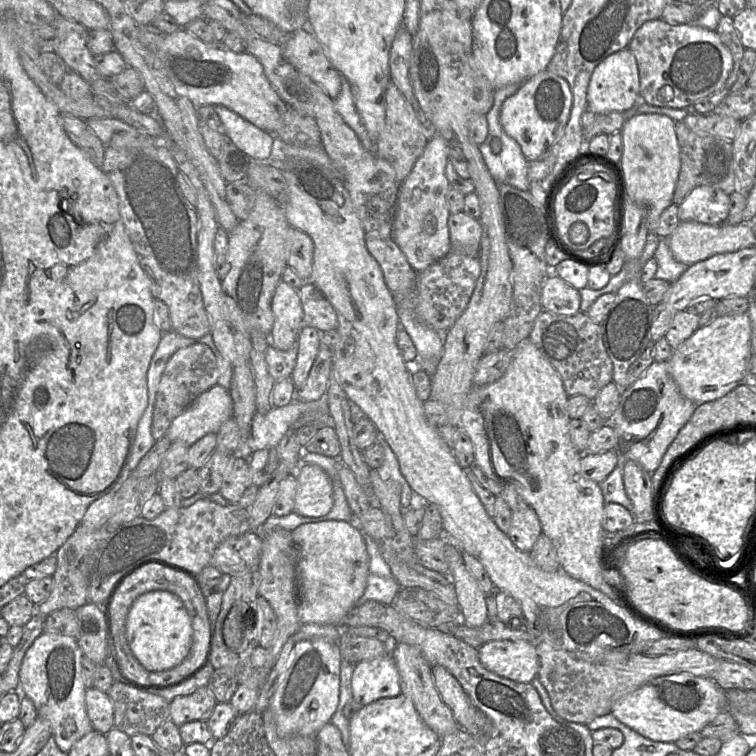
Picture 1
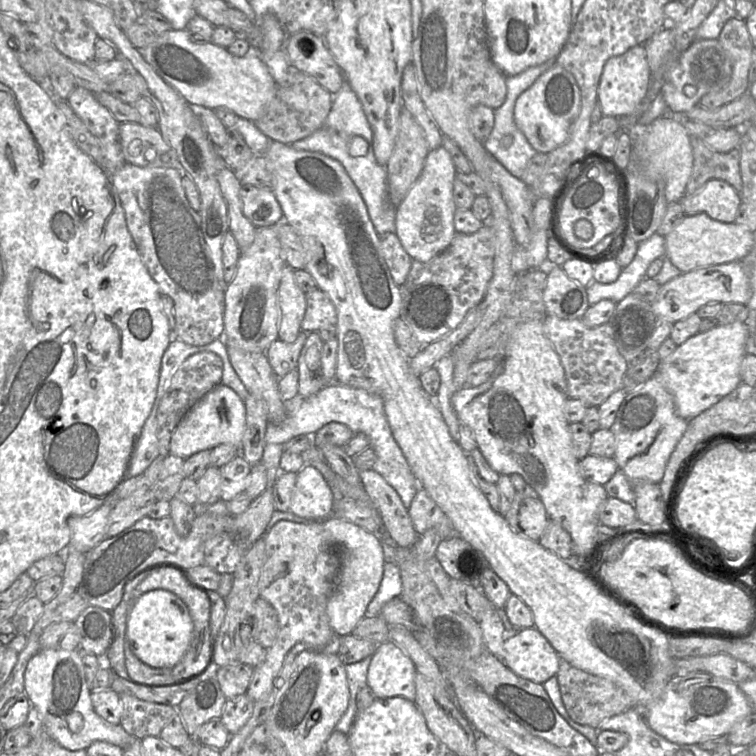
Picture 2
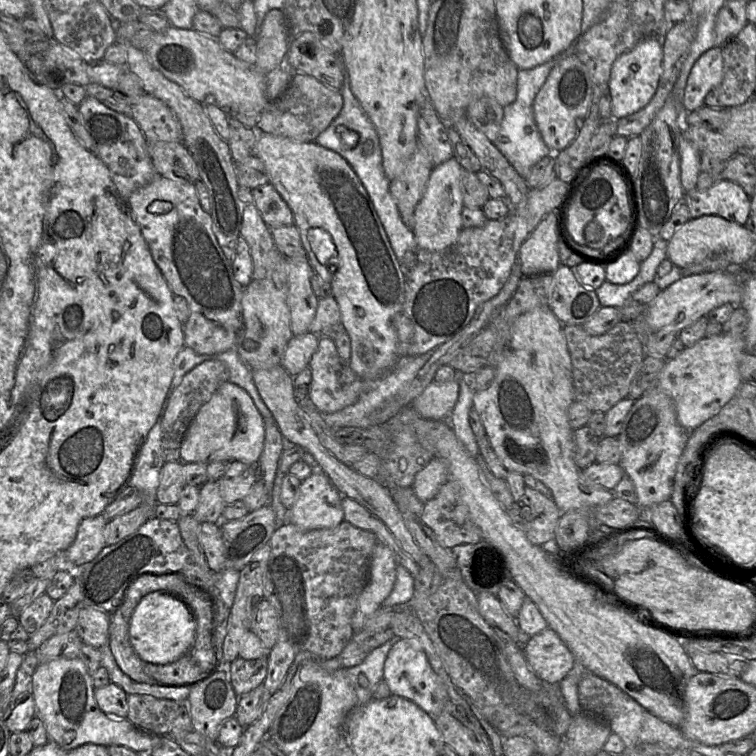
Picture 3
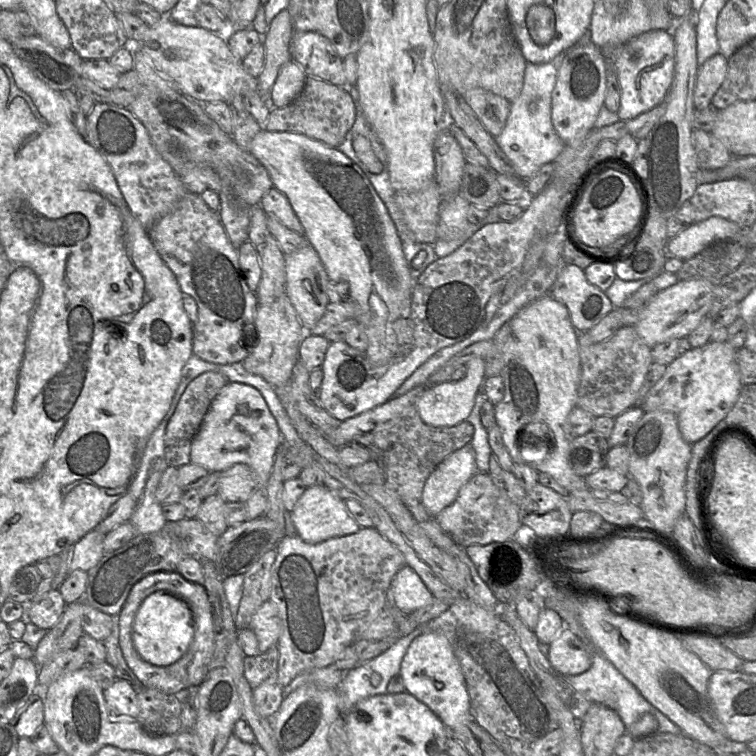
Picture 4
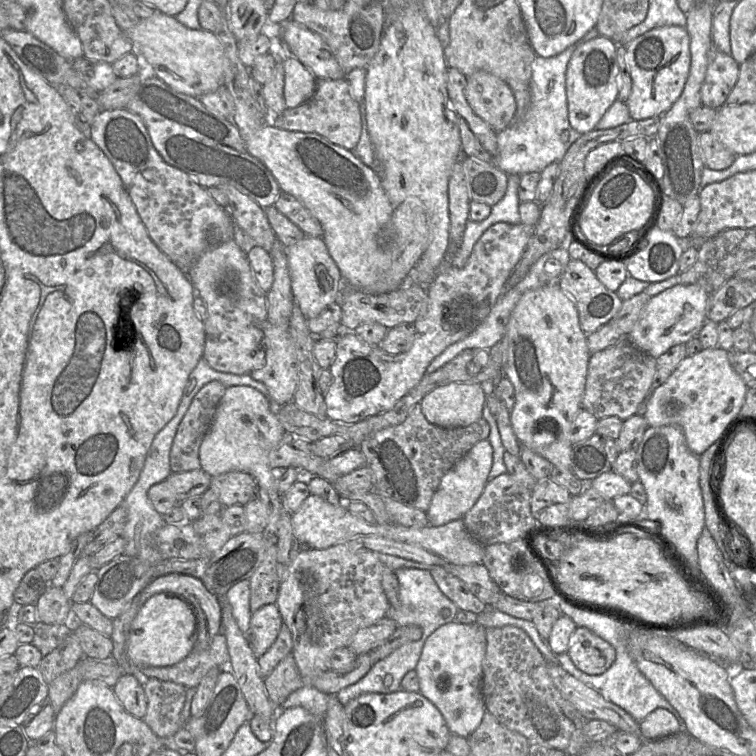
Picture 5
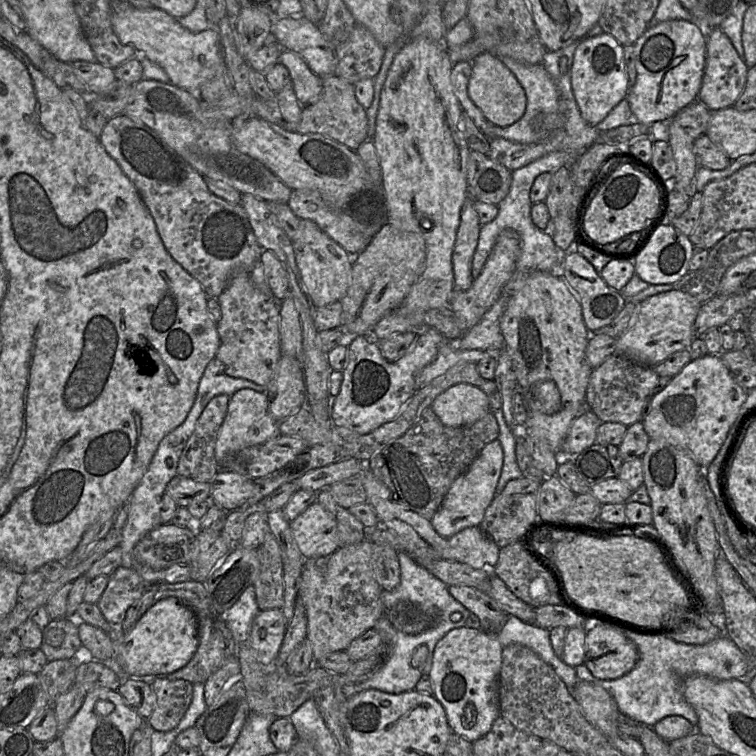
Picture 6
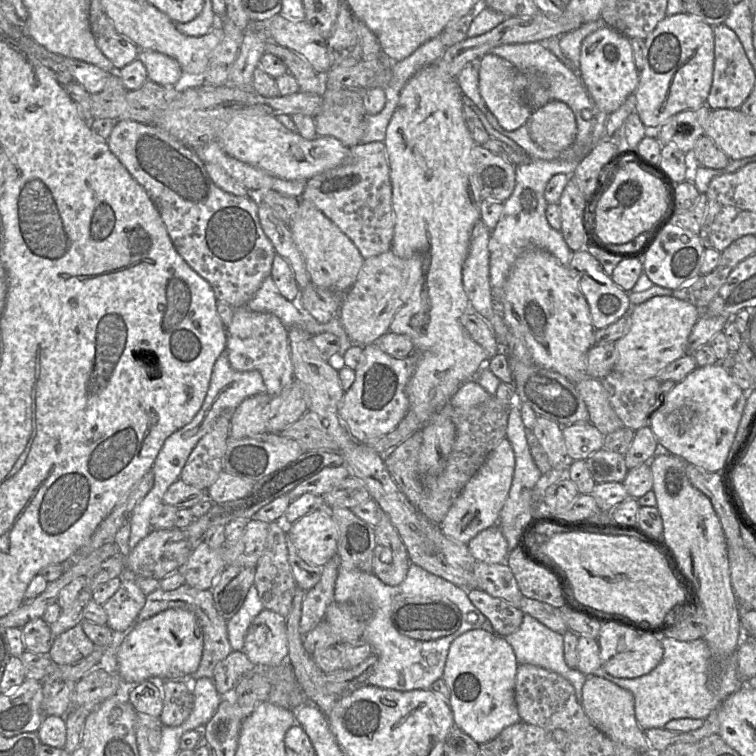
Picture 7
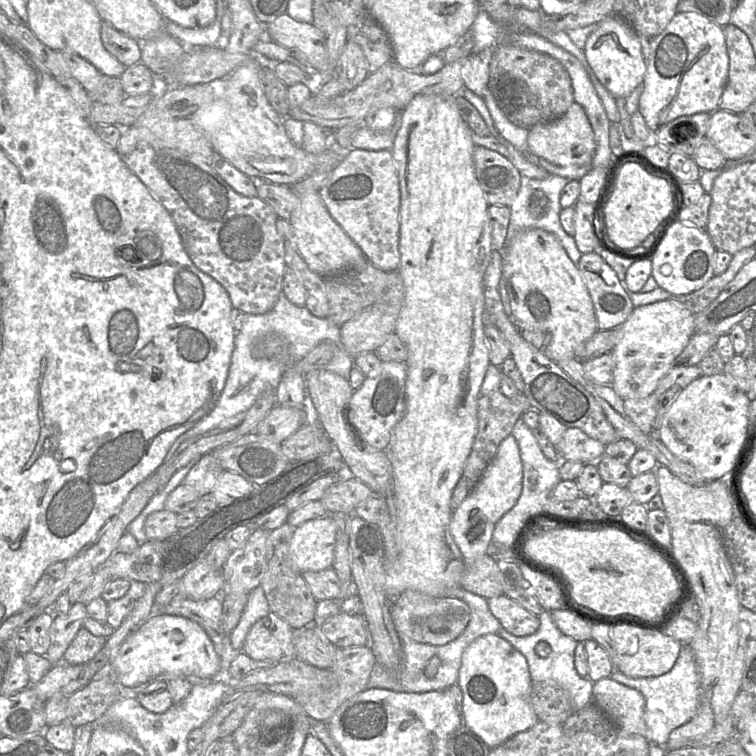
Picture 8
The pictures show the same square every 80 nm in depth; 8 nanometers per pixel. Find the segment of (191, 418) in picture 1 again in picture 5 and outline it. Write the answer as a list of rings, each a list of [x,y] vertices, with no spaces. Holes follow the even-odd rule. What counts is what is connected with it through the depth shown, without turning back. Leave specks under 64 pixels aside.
[[[231,386],[225,389],[209,431],[199,450],[201,469],[211,477],[234,470],[249,472],[257,482],[258,497],[268,512],[265,537],[274,533],[274,528],[285,513],[283,498],[277,489],[276,471],[269,464],[270,452],[286,434],[277,415],[277,410],[268,397],[250,386]]]

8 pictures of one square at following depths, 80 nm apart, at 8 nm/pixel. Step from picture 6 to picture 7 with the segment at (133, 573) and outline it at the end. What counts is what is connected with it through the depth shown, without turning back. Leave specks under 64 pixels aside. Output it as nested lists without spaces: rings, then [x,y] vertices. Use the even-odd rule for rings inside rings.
[[[122,576],[119,589],[103,605],[107,615],[107,626],[112,631],[124,631],[133,627],[145,605],[146,594],[132,577],[139,576]]]

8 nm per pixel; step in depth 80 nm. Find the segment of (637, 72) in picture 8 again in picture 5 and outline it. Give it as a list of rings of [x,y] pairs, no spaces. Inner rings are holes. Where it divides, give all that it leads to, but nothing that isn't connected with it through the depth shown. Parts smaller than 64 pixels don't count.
[[[599,35],[597,38],[580,42],[571,56],[566,71],[568,120],[580,135],[594,130],[606,111],[617,101],[620,73],[618,47],[612,39]]]

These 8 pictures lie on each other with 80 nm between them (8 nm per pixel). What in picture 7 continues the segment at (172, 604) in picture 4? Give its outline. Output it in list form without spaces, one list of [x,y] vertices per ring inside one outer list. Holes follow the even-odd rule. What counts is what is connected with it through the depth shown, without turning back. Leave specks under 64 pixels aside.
[[[167,609],[131,628],[117,652],[119,675],[129,683],[190,675],[198,669],[202,651],[203,634],[196,616],[186,609]]]

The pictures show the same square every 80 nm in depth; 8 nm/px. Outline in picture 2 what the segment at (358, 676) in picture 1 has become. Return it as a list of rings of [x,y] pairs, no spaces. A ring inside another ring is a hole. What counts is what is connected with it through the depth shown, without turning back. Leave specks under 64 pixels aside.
[[[393,641],[378,645],[371,655],[367,686],[376,699],[402,697],[414,702],[417,670],[411,658]]]

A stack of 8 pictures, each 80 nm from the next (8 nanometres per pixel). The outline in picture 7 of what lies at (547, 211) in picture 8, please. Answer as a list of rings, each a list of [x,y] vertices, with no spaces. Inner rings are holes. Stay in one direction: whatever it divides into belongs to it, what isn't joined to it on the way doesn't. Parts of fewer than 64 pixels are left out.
[[[568,149],[566,151],[566,157],[560,158],[558,160],[530,160],[523,162],[516,167],[516,184],[511,196],[503,203],[503,211],[501,217],[495,226],[495,228],[490,232],[487,249],[489,252],[489,264],[491,273],[491,285],[496,294],[496,302],[498,303],[498,292],[504,286],[509,271],[516,261],[517,257],[525,250],[530,248],[538,248],[549,252],[554,255],[563,265],[568,266],[572,256],[573,251],[569,248],[565,242],[560,231],[553,229],[548,223],[545,212],[548,206],[548,202],[545,199],[544,192],[549,180],[557,174],[572,175],[576,166],[580,160],[585,157],[583,153],[577,149]]]

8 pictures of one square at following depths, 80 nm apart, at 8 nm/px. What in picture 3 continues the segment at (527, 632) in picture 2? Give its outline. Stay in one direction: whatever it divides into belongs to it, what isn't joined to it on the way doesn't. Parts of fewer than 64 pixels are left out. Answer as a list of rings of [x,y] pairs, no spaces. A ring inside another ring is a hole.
[[[549,628],[528,637],[521,648],[530,669],[546,684],[559,684],[577,665],[569,648]]]

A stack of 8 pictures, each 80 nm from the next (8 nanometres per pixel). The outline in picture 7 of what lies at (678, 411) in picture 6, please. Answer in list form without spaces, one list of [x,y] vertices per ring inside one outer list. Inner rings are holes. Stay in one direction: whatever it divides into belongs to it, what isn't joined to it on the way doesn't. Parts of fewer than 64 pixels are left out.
[[[720,362],[697,367],[677,383],[666,401],[652,413],[649,426],[661,450],[708,472],[724,474],[737,448],[729,456],[746,400],[747,392],[734,382]]]

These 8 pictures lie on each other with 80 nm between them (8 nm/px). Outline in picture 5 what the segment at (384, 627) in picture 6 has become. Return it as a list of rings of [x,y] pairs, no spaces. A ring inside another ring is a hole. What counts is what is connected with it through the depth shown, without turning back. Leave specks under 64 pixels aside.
[[[415,627],[410,635],[410,641],[400,646],[388,657],[374,663],[371,665],[368,673],[361,678],[355,684],[352,684],[346,688],[341,689],[336,697],[339,702],[346,706],[351,700],[357,698],[358,696],[366,693],[379,693],[379,694],[389,694],[401,690],[401,681],[403,677],[413,671],[418,663],[421,655],[423,644],[426,638],[422,637],[423,630],[419,627]]]

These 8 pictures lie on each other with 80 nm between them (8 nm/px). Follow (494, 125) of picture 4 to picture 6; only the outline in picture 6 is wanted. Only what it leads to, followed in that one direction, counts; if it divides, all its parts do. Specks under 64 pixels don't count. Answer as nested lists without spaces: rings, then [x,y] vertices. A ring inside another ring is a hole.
[[[484,52],[473,60],[468,95],[481,110],[484,118],[499,127],[512,125],[524,115],[526,110],[527,99],[523,87],[502,58],[492,52]]]

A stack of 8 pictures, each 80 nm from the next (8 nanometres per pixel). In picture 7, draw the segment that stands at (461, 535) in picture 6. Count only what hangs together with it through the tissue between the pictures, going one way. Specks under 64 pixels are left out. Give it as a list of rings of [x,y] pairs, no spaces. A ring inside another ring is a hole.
[[[496,526],[481,531],[466,546],[476,561],[487,564],[506,563],[509,553],[509,543]]]

